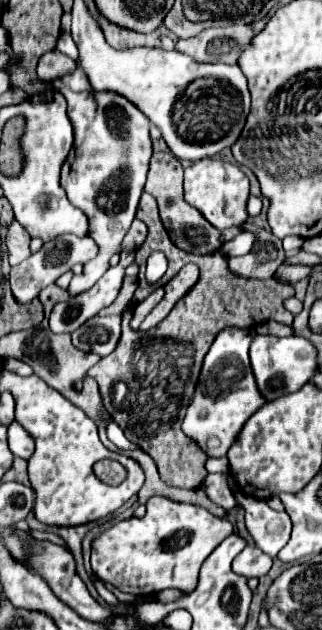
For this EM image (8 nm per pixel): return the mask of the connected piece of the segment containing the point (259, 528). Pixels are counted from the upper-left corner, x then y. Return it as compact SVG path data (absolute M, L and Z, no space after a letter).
M242 492L234 494L238 504L244 508L245 525L252 534L256 546L262 548L268 556L276 556L288 542L290 536L290 520L286 512L272 510L264 500L252 500Z

